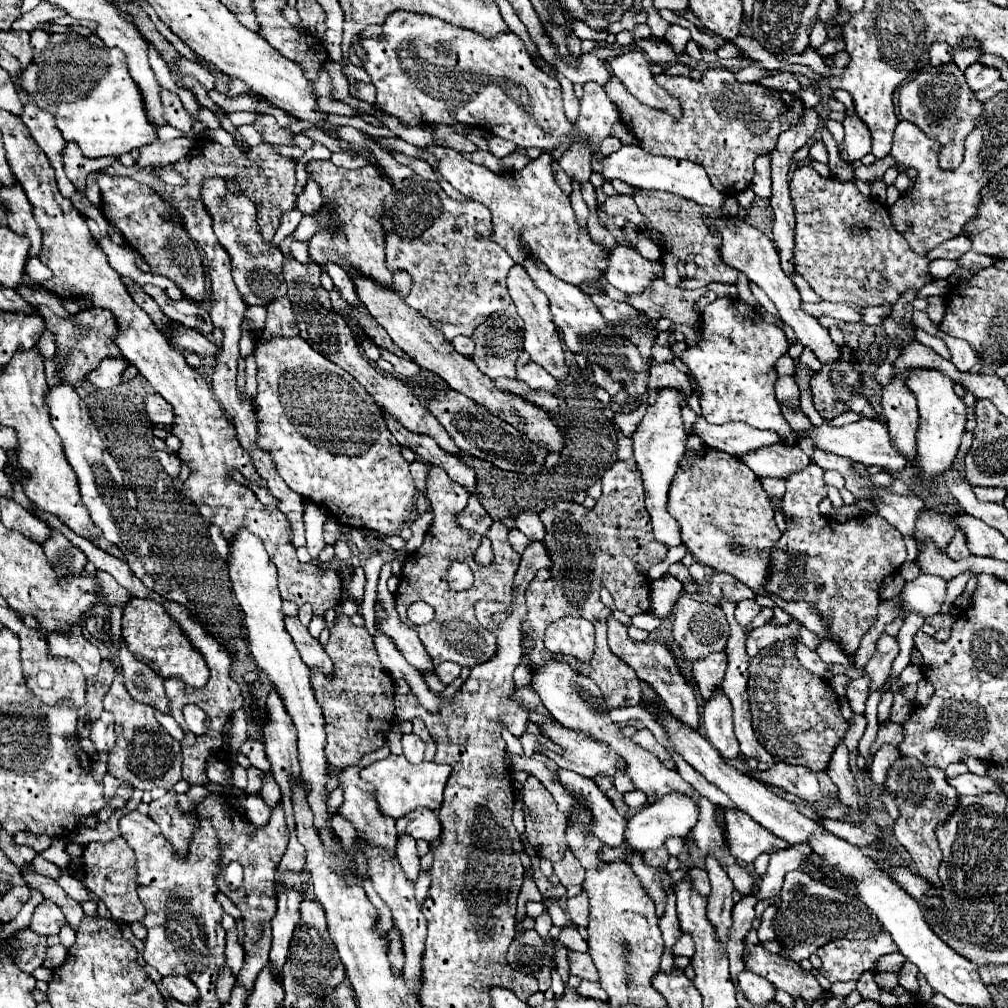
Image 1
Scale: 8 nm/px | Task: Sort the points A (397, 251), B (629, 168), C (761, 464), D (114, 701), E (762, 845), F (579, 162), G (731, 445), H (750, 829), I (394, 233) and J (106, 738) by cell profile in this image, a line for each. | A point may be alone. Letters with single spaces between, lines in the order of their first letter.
A I
B
C
D
E H
F
G
J

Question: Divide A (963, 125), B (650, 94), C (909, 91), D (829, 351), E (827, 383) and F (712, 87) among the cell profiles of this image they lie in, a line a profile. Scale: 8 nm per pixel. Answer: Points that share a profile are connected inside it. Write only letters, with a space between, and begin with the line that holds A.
A C
B
D
E
F

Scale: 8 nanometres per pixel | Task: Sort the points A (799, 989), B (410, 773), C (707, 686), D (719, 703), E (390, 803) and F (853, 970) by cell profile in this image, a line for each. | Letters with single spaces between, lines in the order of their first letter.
A
B E
C
D
F

